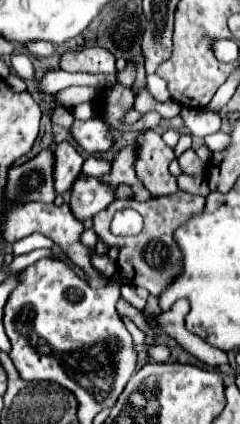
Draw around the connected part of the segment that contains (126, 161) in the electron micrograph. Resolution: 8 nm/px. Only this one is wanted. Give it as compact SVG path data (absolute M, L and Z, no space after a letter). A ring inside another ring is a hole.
M136 143L134 145L128 145L124 149L120 149L112 161L112 173L106 175L106 181L110 185L120 185L120 183L126 183L134 189L134 197L138 201L146 201L150 199L150 193L144 189L144 185L138 181L138 175L134 173L134 161L136 161L136 155L138 149L136 149Z

